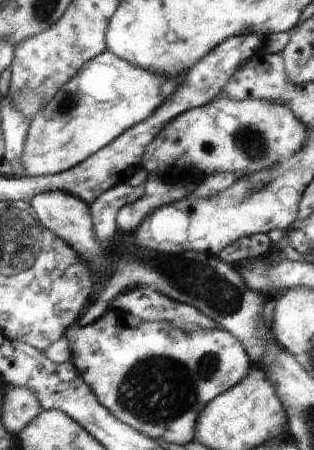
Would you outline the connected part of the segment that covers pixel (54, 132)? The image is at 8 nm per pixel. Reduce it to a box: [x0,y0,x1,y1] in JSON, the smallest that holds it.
[22,50,184,176]

